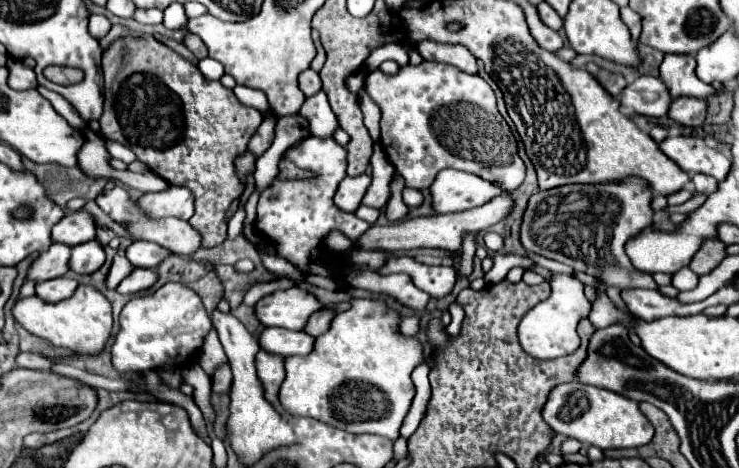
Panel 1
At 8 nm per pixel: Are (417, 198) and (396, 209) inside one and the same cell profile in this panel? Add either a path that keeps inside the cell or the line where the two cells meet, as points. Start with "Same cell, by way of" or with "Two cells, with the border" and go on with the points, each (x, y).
Two cells, with the border (405, 187), (402, 192), (402, 199), (403, 202), (407, 206), (409, 206), (409, 208)

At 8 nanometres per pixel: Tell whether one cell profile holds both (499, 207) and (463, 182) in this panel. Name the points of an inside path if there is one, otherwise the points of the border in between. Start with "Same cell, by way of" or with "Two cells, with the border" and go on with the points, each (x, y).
Two cells, with the border (436, 214), (458, 213), (461, 211), (481, 207), (481, 205), (485, 205), (485, 203), (492, 201), (495, 197), (502, 195), (504, 192)

